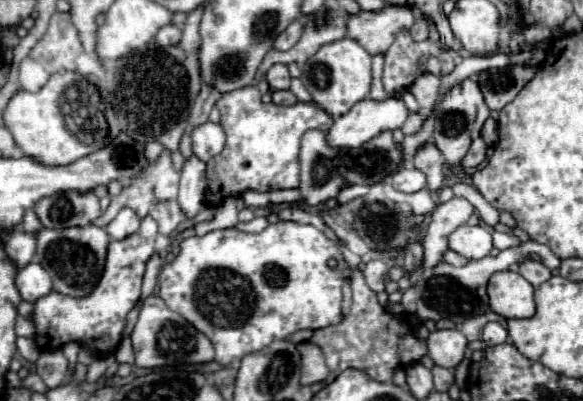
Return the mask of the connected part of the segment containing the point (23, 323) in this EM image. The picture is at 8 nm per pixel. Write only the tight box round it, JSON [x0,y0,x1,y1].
[17,318,35,338]

